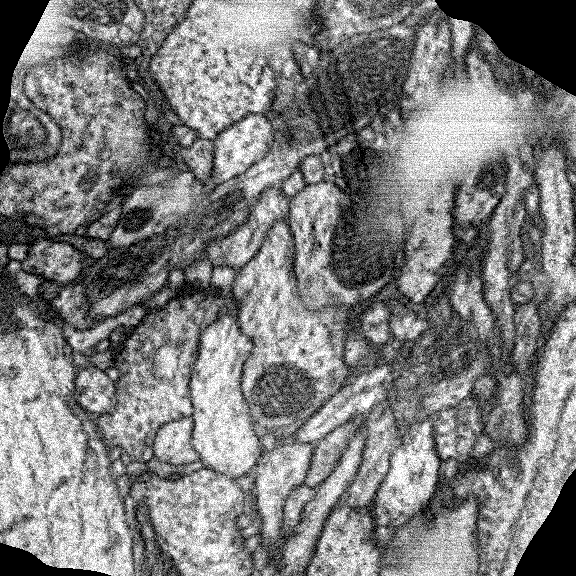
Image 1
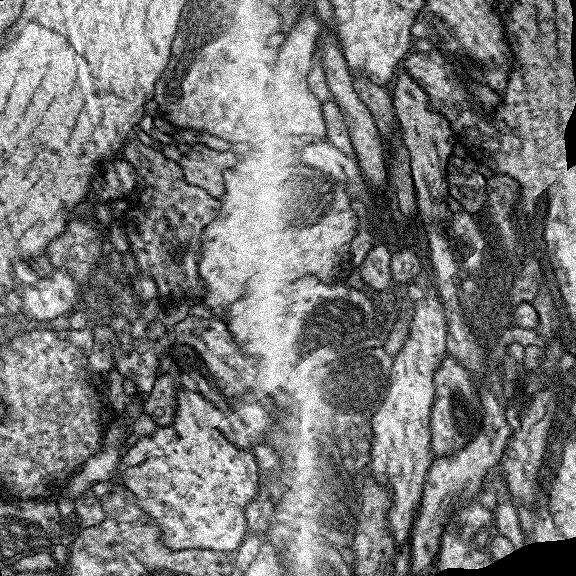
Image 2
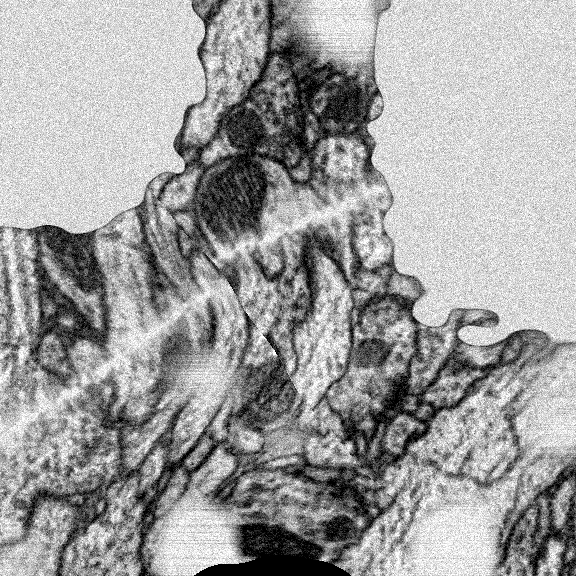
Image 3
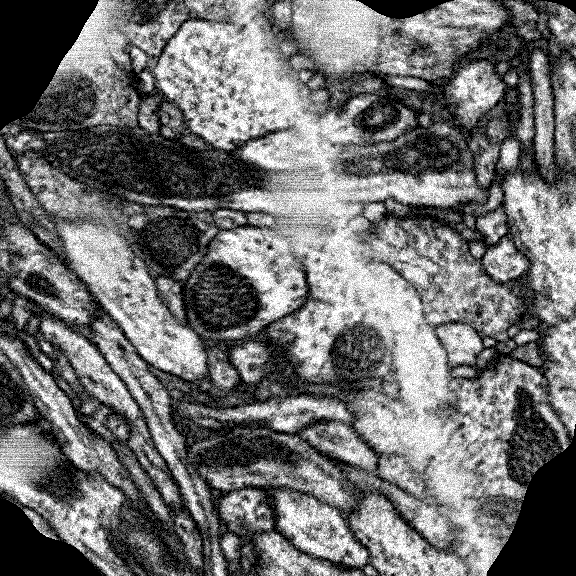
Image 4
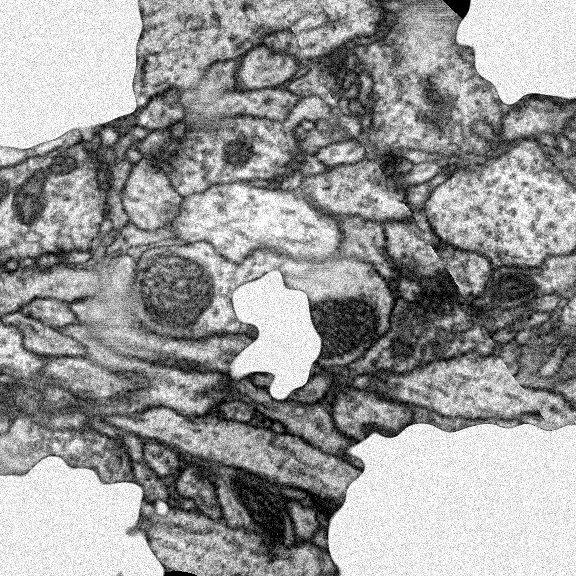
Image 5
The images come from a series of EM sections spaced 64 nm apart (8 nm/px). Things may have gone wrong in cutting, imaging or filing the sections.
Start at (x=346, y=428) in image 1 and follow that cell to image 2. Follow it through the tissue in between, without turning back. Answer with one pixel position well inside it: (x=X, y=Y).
(x=339, y=136)

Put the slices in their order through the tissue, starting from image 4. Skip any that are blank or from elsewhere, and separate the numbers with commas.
4, 1, 2, 3, 5

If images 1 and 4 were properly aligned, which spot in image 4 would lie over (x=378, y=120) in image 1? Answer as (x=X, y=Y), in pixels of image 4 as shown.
(x=122, y=201)

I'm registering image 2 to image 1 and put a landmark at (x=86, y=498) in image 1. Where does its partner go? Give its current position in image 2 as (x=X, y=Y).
(x=115, y=77)

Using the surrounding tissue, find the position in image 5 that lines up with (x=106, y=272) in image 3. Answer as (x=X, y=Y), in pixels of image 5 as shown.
(x=248, y=462)

